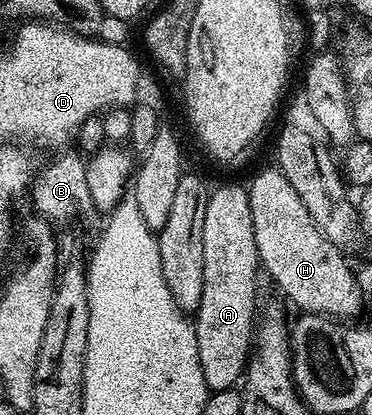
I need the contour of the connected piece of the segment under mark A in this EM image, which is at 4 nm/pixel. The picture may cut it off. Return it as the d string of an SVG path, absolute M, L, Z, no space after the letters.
M244 184L221 185L218 189L216 186L209 194L207 211L203 215L203 295L195 314L199 363L203 367L207 387L214 393L234 388L247 368L255 341L253 316L257 313L257 273L259 262L255 247L255 223L248 188Z

